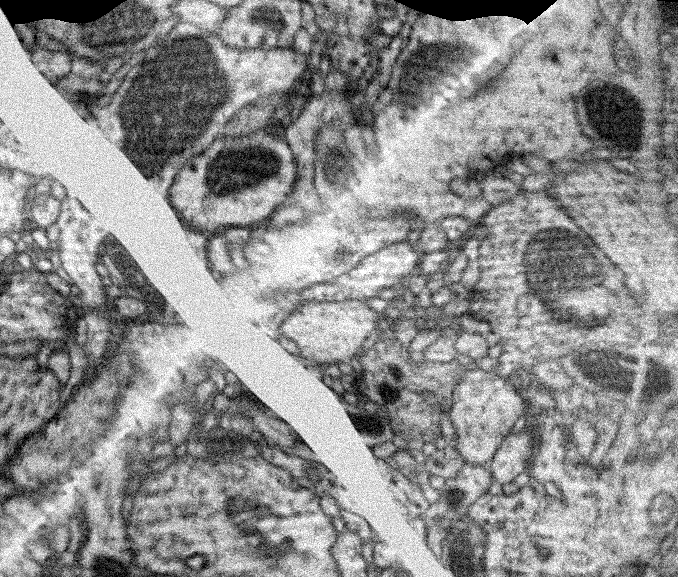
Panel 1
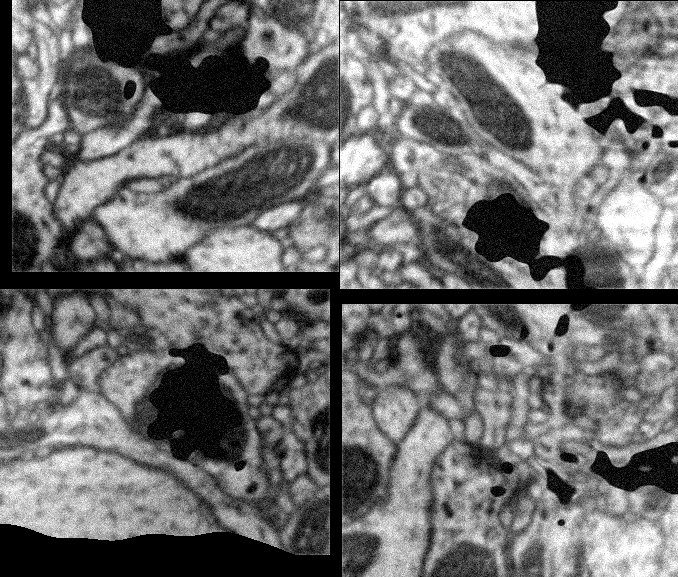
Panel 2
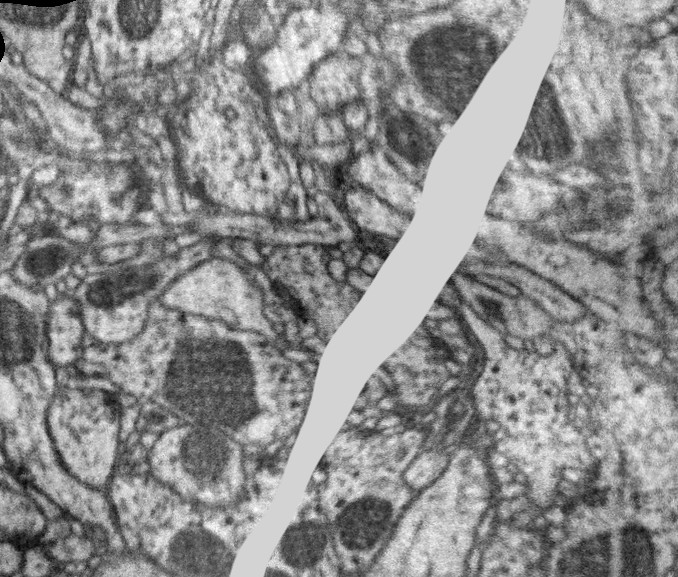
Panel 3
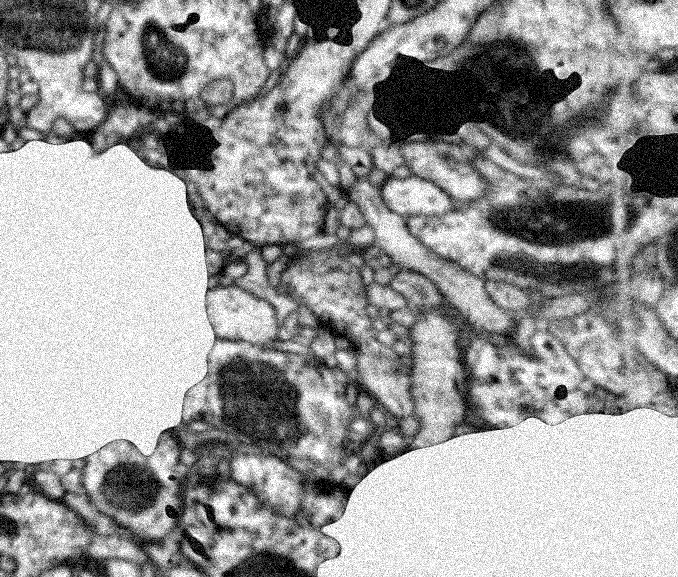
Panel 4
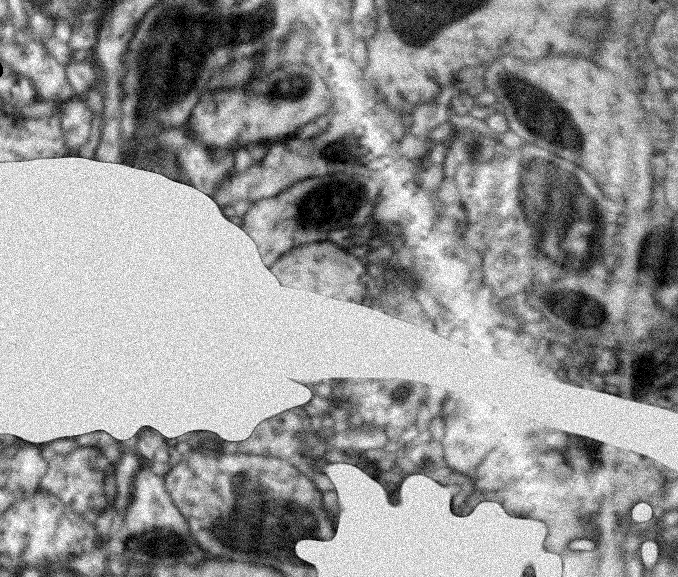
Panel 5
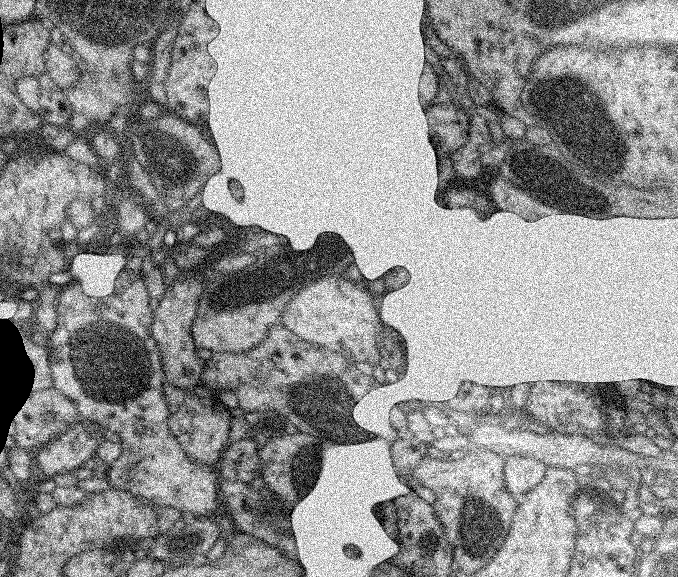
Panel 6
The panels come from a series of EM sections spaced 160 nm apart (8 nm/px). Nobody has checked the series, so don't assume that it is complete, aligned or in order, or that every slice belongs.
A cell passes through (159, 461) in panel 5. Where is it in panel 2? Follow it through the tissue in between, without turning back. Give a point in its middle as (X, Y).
(84, 373)

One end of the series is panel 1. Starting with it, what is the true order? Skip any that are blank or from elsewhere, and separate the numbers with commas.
1, 5, 2, 6, 3, 4

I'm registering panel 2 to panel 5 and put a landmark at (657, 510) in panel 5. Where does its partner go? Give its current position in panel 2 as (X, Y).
(597, 482)

